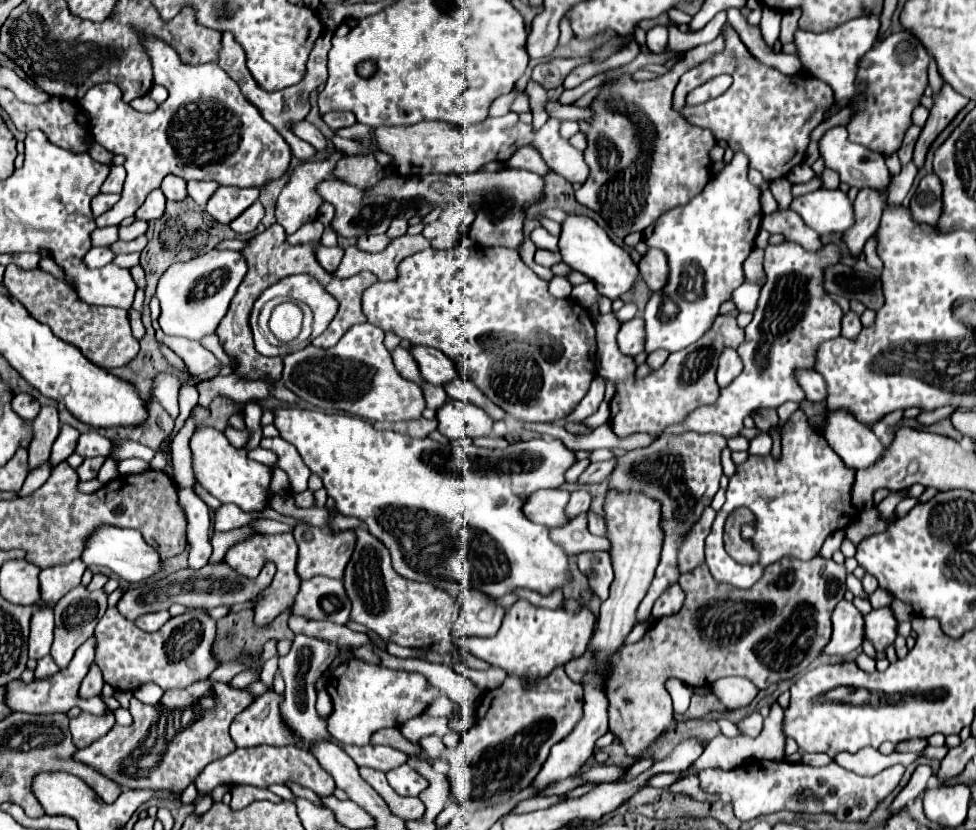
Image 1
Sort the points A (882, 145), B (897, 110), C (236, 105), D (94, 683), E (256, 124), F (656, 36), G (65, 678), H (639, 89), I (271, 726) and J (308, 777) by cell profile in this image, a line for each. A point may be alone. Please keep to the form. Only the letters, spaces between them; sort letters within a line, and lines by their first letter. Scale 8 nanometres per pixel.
A B
C E
D
F
G
H
I
J

